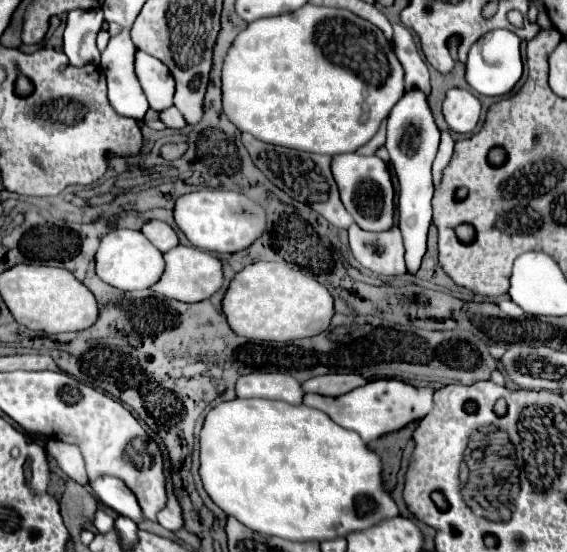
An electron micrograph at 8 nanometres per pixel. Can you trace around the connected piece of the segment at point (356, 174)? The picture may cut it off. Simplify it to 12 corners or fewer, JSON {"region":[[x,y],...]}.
{"region":[[337,154],[331,172],[353,220],[393,226],[395,192],[377,156]]}

